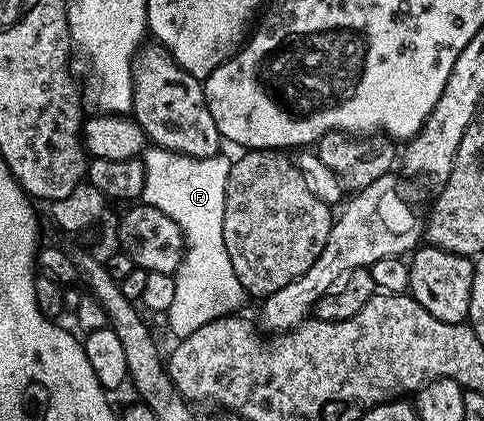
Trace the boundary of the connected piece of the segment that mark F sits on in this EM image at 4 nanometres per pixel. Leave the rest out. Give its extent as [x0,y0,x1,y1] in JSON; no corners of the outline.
[141,148,248,340]

